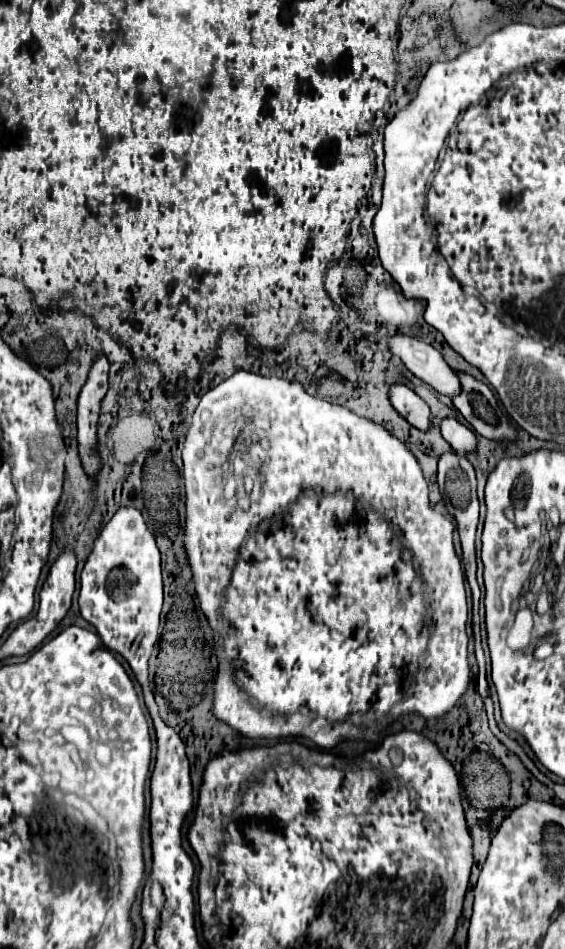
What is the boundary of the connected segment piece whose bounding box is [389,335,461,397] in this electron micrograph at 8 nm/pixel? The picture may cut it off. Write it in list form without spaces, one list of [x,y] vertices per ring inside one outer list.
[[[395,335],[389,341],[389,349],[397,357],[401,357],[405,367],[415,377],[435,387],[435,391],[439,391],[441,395],[455,397],[461,393],[461,383],[457,373],[445,363],[443,355],[431,345],[413,337]]]

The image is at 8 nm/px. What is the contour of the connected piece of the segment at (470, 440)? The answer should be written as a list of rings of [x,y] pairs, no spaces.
[[[443,419],[441,433],[445,441],[453,447],[453,451],[461,451],[461,453],[477,451],[477,435],[469,427],[461,425],[457,419]]]

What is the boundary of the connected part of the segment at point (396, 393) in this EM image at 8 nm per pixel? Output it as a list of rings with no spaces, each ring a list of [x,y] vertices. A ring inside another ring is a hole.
[[[391,385],[391,403],[413,427],[421,431],[431,429],[431,411],[427,403],[405,385]]]

